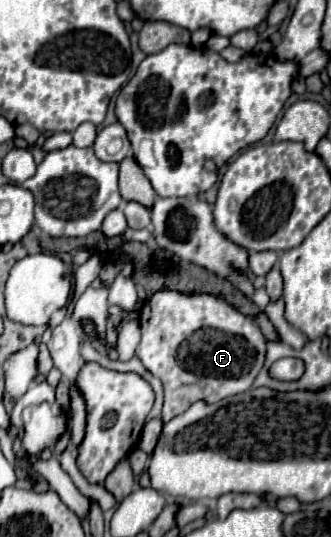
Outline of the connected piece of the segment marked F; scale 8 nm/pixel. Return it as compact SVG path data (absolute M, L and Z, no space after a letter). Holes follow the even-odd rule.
M174 290L156 292L144 302L138 322L142 338L136 348L136 356L164 384L164 422L182 414L196 400L212 404L228 394L250 388L264 364L266 338L254 320L210 294L186 296ZM210 328L216 330L216 336L212 336Z

